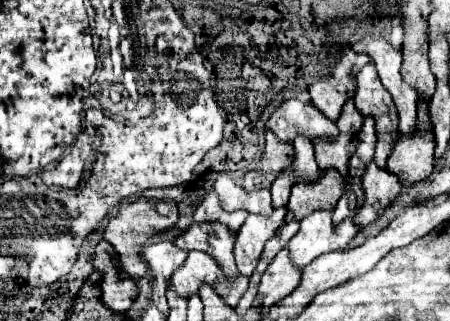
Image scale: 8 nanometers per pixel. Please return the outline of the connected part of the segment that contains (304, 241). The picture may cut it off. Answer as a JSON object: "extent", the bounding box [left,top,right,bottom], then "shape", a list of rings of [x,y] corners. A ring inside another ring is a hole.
{"extent":[288,210,358,268],"shape":[[[316,210],[316,214],[308,214],[308,218],[300,220],[298,234],[288,242],[292,262],[304,268],[320,254],[344,250],[348,242],[356,236],[356,232],[358,226],[354,224],[352,218],[334,224],[332,212]]]}

